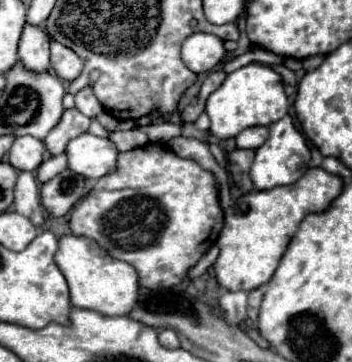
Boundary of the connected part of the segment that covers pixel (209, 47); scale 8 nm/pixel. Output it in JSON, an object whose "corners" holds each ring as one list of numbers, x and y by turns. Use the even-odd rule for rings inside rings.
{"corners":[[193,33,185,39,181,57,183,57,183,63,193,73,211,71,225,57,223,41,215,35,209,35,209,33]]}

